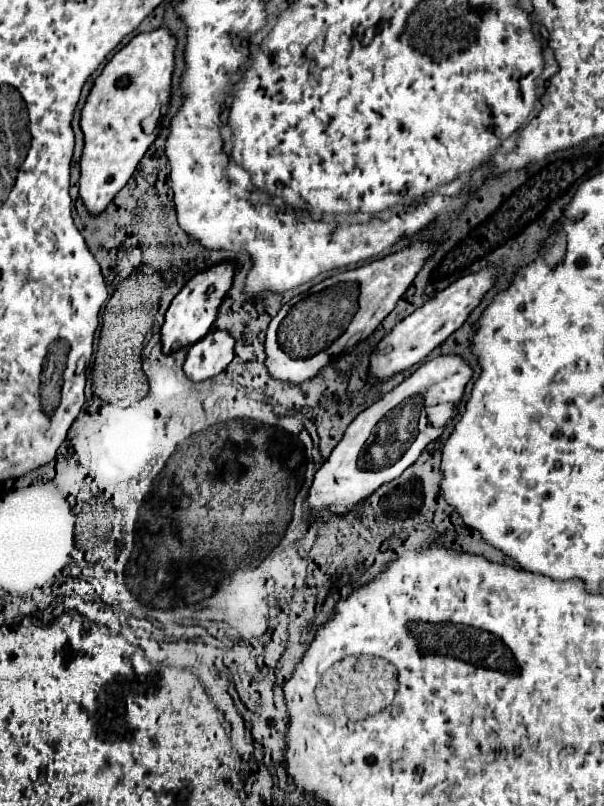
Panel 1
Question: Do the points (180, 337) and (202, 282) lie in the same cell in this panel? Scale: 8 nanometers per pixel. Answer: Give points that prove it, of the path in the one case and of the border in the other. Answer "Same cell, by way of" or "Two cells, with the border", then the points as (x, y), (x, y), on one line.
Same cell, by way of (188, 321)

